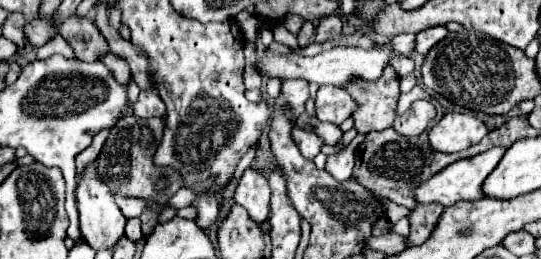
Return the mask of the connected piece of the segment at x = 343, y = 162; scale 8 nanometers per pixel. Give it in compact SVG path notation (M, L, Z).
M358 134L358 136L356 136L346 148L342 148L338 154L330 154L328 160L326 160L324 170L330 172L330 174L332 174L336 180L340 180L340 182L348 180L350 174L352 174L352 168L354 168L354 152L356 152L356 148L360 146L362 140L364 140L364 136Z

